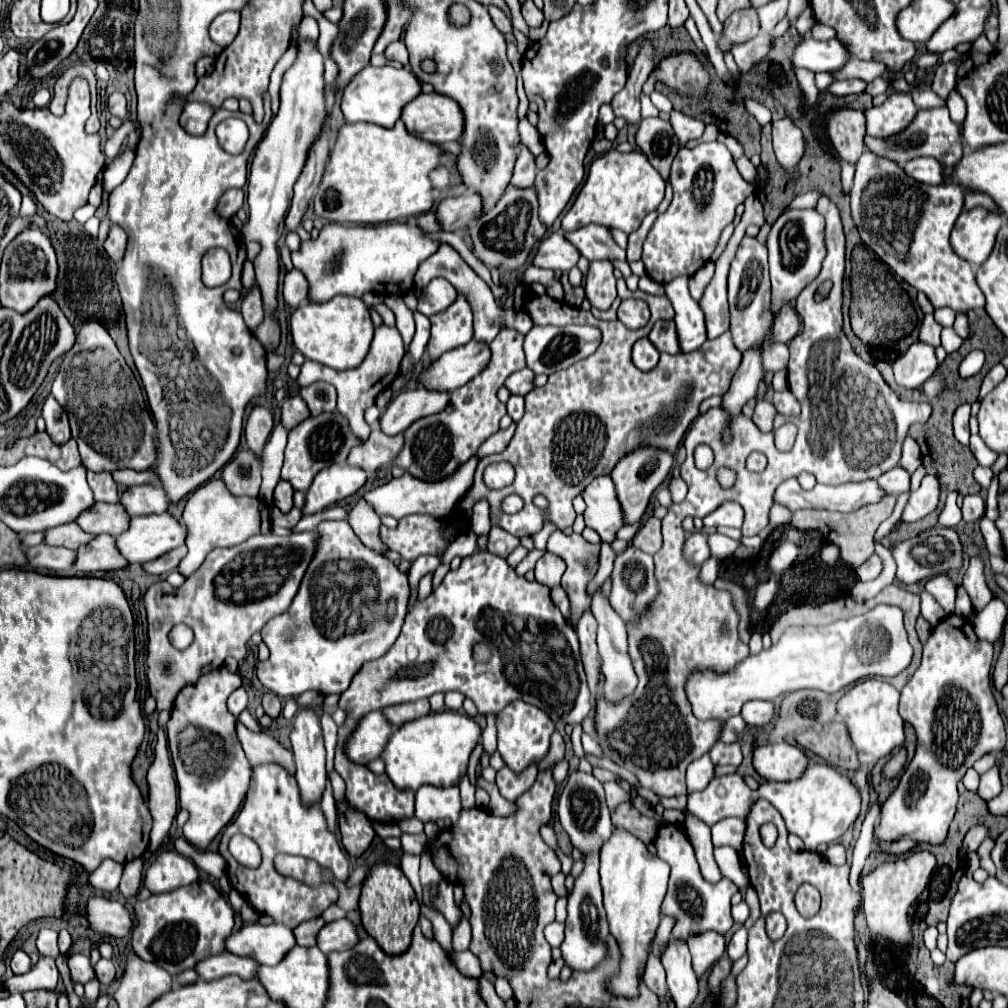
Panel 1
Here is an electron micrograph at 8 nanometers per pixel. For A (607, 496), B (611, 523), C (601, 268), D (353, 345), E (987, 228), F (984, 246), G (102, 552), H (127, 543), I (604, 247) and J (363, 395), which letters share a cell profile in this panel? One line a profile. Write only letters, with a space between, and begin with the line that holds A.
A B
C
D
E F
G
H
I
J

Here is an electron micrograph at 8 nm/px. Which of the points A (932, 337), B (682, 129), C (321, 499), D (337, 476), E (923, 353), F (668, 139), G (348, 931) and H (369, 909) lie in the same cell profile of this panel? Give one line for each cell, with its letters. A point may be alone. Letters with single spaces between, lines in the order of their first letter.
A
B
C D
E
F
G
H

